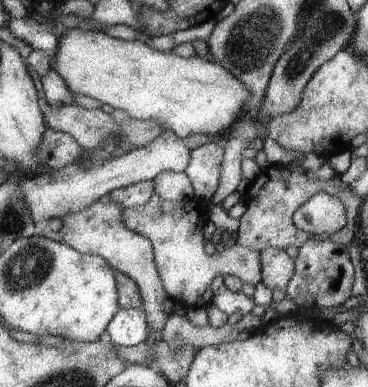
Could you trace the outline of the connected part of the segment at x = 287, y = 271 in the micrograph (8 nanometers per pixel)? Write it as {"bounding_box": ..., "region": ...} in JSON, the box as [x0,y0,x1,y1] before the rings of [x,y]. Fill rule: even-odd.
{"bounding_box":[259,247,293,291],"region":[[[269,247],[259,253],[261,257],[261,283],[271,291],[287,291],[287,283],[293,277],[293,261],[279,249]]]}

